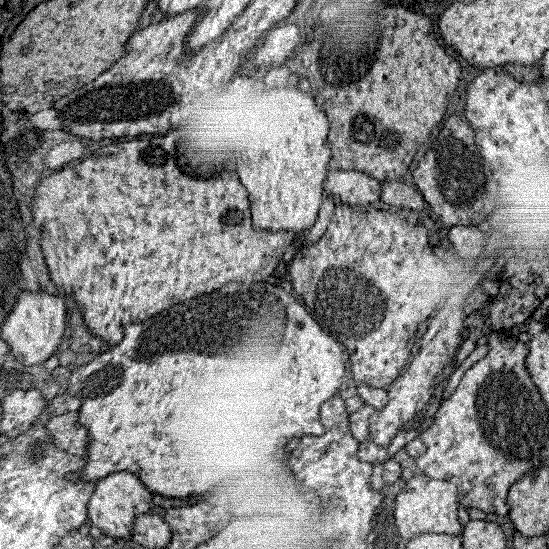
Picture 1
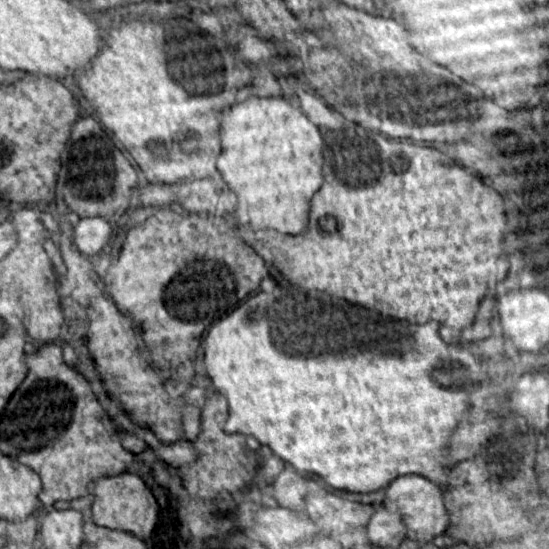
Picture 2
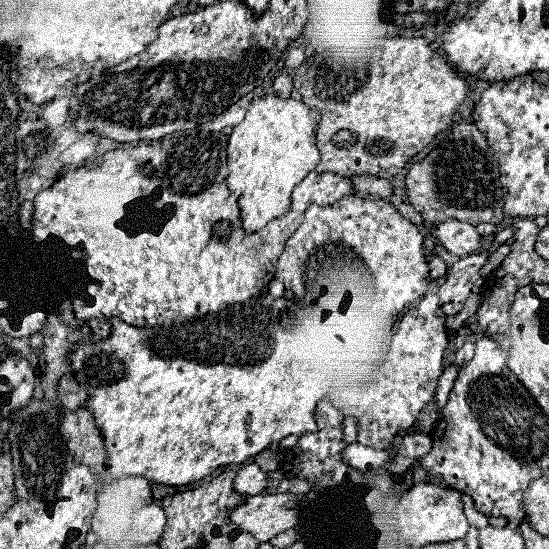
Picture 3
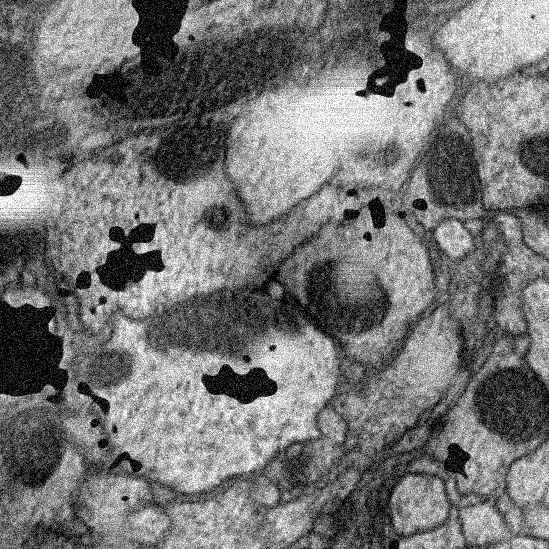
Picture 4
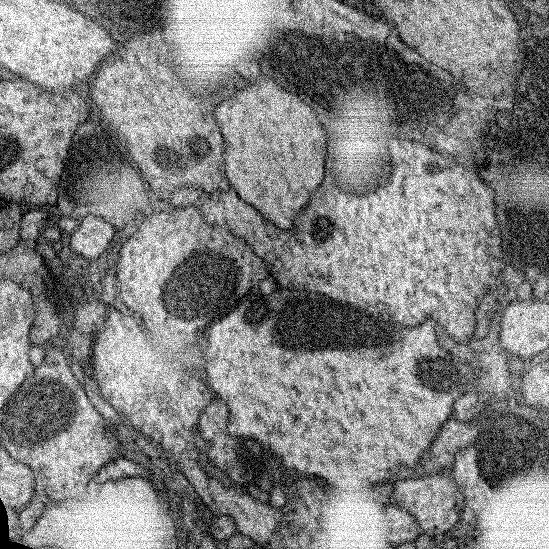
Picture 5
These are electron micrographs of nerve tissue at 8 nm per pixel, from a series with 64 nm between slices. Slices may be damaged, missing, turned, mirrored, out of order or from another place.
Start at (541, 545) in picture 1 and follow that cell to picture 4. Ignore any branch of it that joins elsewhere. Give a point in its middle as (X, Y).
(514, 519)

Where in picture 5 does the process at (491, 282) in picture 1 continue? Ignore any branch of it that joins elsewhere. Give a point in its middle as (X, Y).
(91, 318)

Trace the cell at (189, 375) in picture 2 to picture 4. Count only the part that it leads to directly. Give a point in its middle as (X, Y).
(354, 372)

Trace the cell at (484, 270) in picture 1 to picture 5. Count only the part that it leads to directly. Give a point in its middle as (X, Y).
(161, 400)

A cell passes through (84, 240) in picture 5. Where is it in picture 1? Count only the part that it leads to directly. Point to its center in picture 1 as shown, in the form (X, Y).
(467, 241)

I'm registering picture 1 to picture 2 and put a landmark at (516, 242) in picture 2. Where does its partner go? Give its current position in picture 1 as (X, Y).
(31, 229)

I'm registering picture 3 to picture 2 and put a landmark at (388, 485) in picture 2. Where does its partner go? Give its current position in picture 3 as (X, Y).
(150, 481)

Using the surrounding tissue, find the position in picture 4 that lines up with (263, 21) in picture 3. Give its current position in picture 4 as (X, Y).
(274, 12)

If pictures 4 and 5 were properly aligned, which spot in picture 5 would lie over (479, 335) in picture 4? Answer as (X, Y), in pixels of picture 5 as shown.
(76, 342)

